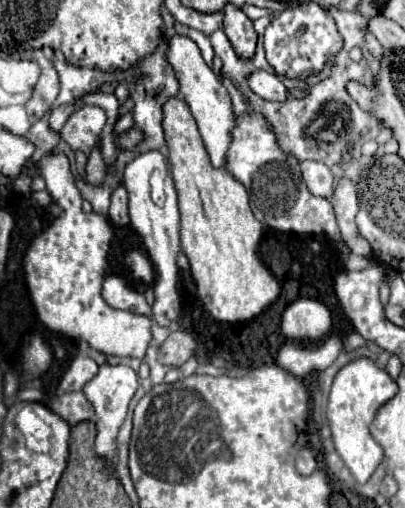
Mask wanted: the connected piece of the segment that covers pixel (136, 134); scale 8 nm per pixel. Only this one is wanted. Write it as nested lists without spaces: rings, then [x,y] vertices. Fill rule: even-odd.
[[[130,128],[130,130],[126,130],[126,132],[122,132],[122,134],[116,136],[116,146],[118,146],[120,150],[132,150],[132,148],[136,148],[142,140],[144,140],[144,132],[140,132],[138,128]]]

